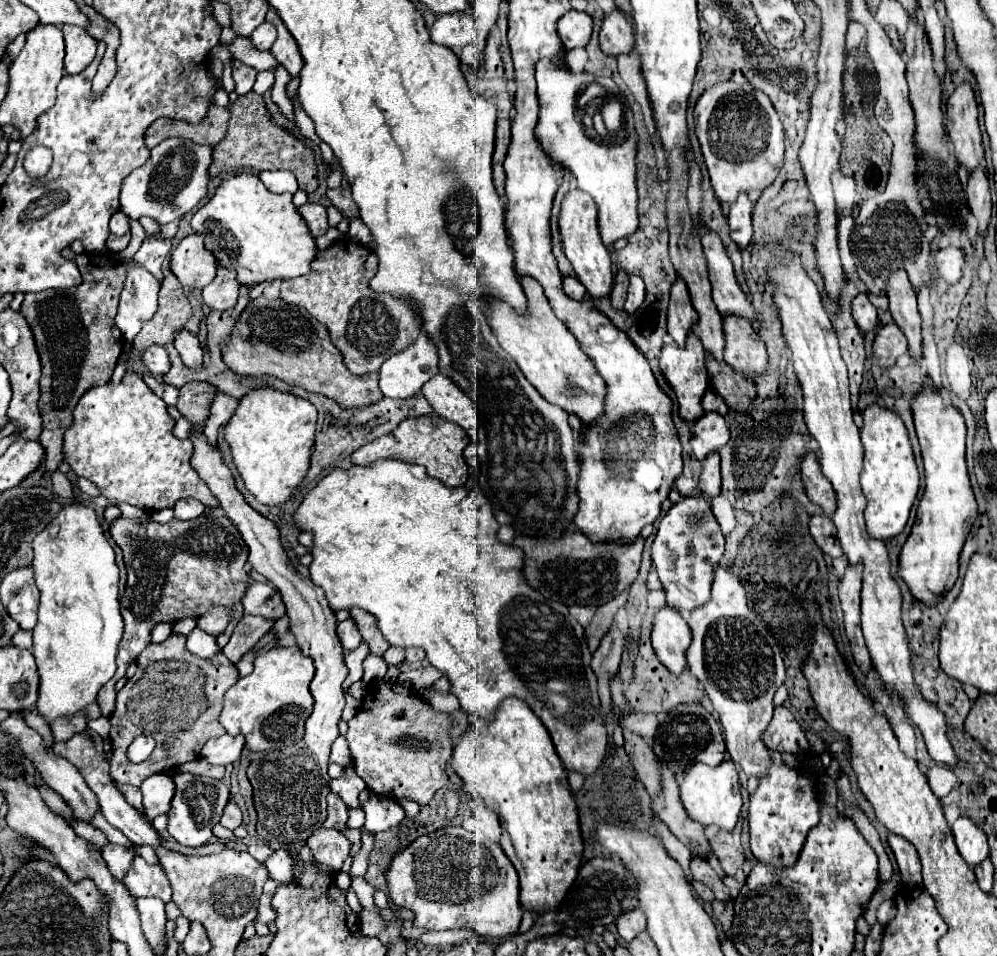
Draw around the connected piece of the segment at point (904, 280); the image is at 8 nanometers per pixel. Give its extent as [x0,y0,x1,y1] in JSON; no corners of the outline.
[886,268,922,360]

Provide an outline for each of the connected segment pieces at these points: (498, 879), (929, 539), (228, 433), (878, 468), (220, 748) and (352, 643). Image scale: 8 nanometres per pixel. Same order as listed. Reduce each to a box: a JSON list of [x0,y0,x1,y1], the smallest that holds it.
[[386,826,522,938],[898,386,976,604],[224,388,316,506],[860,404,920,540],[202,648,314,764],[336,618,362,652]]

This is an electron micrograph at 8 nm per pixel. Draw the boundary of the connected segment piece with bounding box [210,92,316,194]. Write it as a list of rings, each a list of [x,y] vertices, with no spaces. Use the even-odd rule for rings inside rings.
[[[254,92],[246,96],[238,96],[238,100],[228,102],[228,130],[224,140],[214,150],[214,162],[210,166],[210,176],[216,178],[224,172],[252,172],[258,174],[262,170],[290,170],[298,186],[306,190],[308,194],[316,190],[316,158],[314,152],[304,146],[302,140],[292,136],[286,128],[276,124],[272,120],[272,114],[268,112],[264,98],[256,96]]]

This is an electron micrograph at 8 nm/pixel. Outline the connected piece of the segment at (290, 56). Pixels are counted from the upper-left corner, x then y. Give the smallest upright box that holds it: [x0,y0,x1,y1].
[266,6,302,76]

